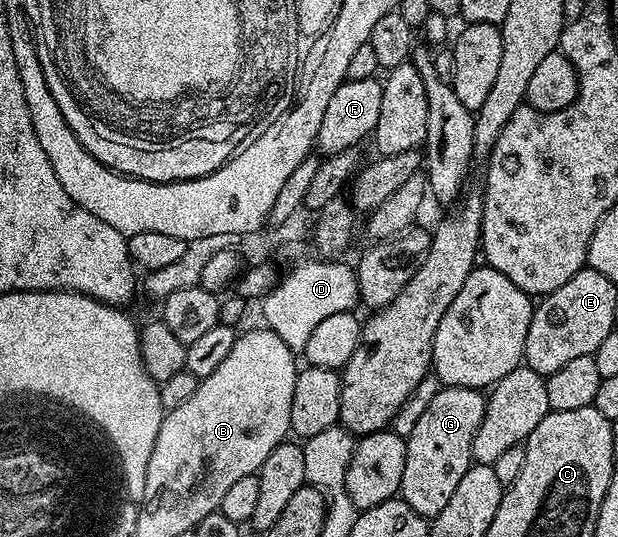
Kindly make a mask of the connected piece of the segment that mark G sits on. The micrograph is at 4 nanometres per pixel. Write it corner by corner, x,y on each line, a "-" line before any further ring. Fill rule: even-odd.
440,386
433,401
429,401
429,409
421,413
421,418
417,420
417,425
407,434
407,452
405,453
405,477
401,477
399,490
404,503
408,503
413,510
424,519
430,521
435,518
441,509
445,509
449,497
453,497
453,492
457,489
461,477
473,465
471,450
473,449
473,437
485,417
487,408
487,395
477,387
444,387

